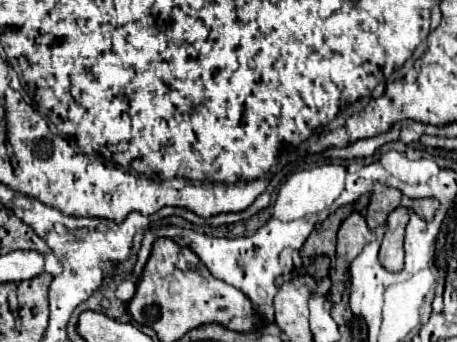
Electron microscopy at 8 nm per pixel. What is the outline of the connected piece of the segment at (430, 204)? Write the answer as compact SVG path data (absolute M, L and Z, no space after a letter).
M405 198L405 206L409 206L413 212L417 212L423 220L431 220L435 210L439 208L439 202L435 198L423 198L423 200L409 200Z

